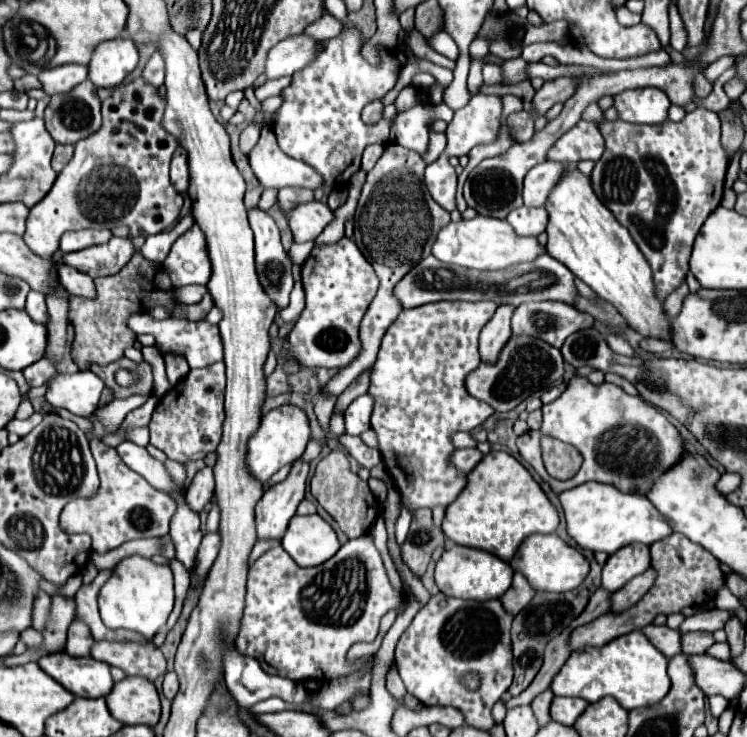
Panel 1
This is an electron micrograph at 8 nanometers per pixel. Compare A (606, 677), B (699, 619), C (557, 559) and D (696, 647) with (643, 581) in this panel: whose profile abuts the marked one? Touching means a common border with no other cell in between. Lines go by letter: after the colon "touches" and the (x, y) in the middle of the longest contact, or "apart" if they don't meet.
A: apart
B: apart
C: apart
D: apart

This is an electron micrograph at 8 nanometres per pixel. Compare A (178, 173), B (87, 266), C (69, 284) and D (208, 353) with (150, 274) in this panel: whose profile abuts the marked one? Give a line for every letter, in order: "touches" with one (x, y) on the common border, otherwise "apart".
A: apart
B: touches (117, 271)
C: touches (84, 296)
D: touches (127, 319)

